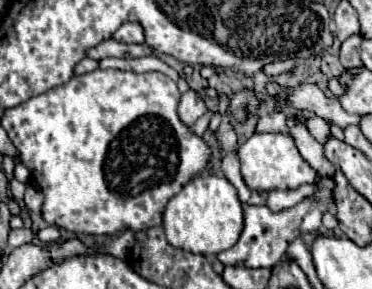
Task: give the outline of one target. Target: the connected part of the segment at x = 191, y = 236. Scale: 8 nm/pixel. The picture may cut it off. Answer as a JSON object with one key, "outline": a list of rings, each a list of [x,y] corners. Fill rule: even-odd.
{"outline":[[[195,176],[165,206],[163,228],[171,246],[193,254],[215,256],[231,248],[243,230],[243,208],[235,186],[225,176]]]}

